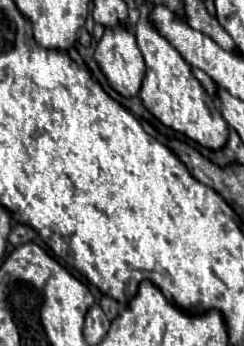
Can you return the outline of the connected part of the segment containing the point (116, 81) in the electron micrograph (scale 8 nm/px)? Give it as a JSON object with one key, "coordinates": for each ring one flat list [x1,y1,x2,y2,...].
{"coordinates":[[106,28,94,50,94,60,118,94,124,98,138,96,146,74,146,64,132,30]]}

